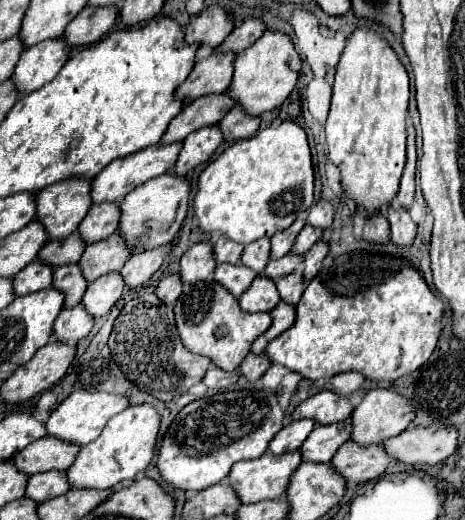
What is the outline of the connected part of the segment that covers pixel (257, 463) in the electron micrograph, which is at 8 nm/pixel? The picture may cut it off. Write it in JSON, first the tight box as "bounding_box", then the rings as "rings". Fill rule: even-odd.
{"bounding_box":[228,452,300,504],"rings":[[[266,452],[256,460],[236,462],[228,474],[228,484],[242,504],[278,500],[284,498],[288,478],[300,462],[300,452],[288,452],[284,456]]]}

